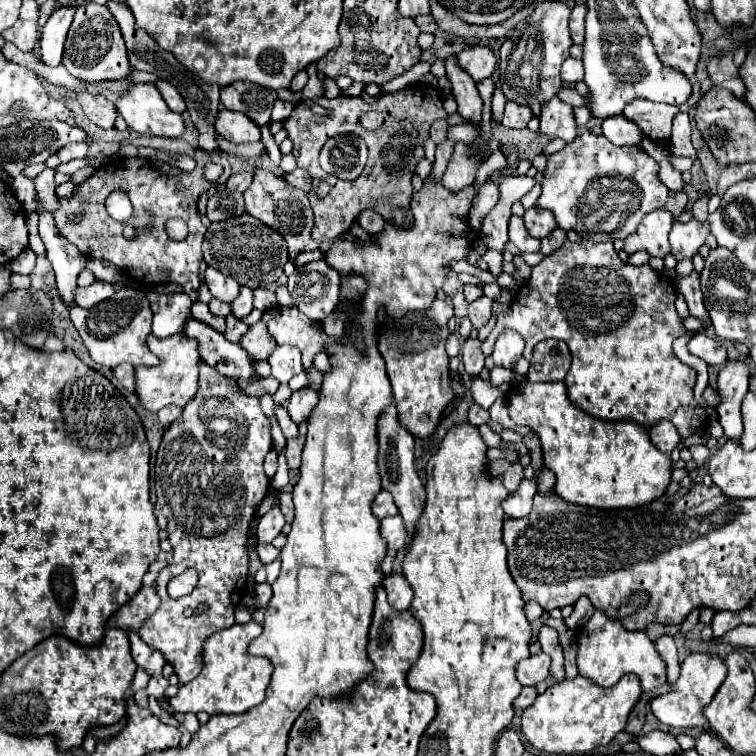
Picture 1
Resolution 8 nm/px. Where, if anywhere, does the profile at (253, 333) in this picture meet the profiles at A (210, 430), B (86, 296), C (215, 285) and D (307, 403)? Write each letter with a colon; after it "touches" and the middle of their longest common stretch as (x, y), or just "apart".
A: apart
B: apart
C: apart
D: apart

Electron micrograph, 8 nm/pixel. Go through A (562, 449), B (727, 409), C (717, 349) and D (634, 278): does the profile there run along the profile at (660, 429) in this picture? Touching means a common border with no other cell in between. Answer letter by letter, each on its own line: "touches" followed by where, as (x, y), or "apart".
A: touches (654, 445)
B: apart
C: apart
D: touches (671, 423)

